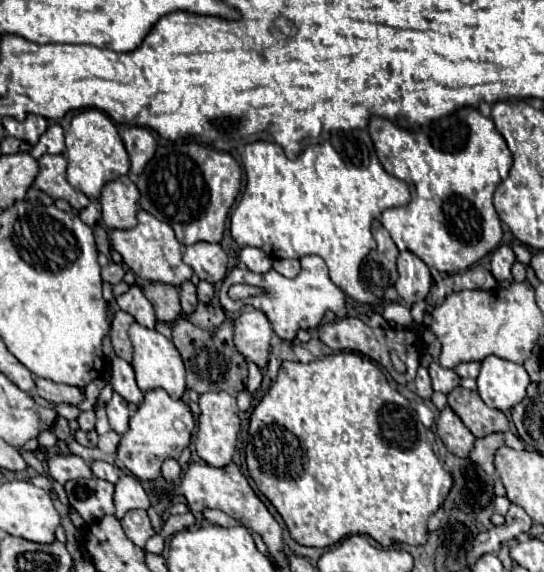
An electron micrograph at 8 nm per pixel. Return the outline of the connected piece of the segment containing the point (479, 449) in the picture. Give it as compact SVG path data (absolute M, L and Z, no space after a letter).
M513 432L493 433L493 435L487 435L487 437L481 437L475 441L475 445L469 453L469 459L473 463L477 463L481 469L485 469L485 473L493 475L495 473L493 455L501 445L513 447L515 450L525 449L522 440Z

